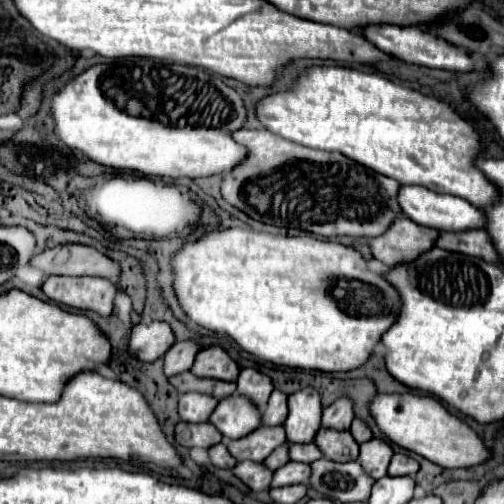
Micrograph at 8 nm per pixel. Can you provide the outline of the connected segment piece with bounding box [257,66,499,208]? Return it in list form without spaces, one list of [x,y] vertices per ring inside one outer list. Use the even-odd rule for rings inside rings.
[[[313,66],[299,76],[299,82],[291,92],[263,98],[257,104],[257,118],[273,134],[309,148],[341,152],[343,156],[397,180],[401,186],[425,186],[433,192],[459,196],[479,208],[489,208],[499,200],[499,190],[495,184],[477,168],[483,144],[475,128],[465,122],[449,104],[417,90],[393,84],[379,74],[367,74],[343,66]]]

